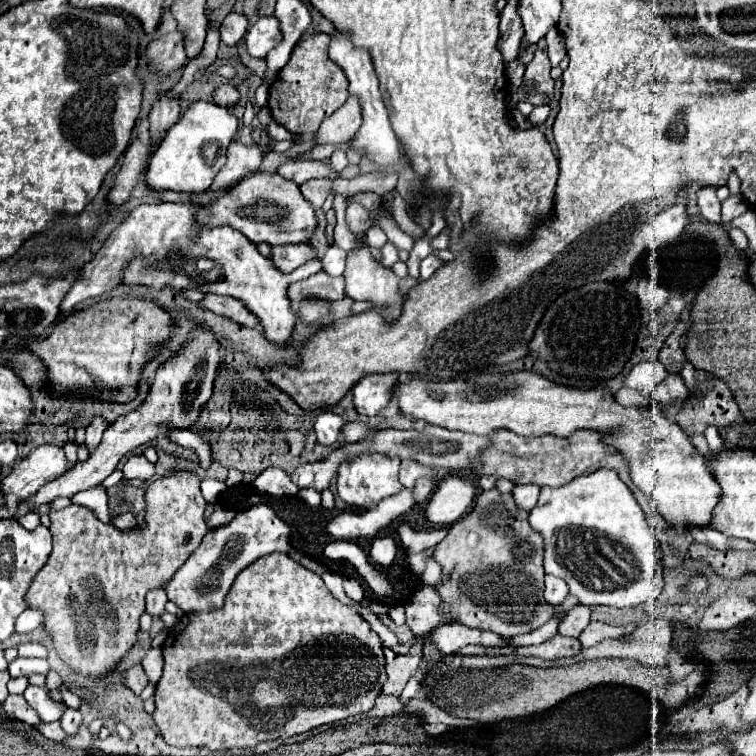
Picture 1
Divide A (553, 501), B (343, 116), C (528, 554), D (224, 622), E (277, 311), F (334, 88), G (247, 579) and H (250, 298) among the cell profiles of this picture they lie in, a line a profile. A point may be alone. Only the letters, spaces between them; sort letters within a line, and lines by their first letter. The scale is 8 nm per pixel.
A
B
C
D G
E H
F

